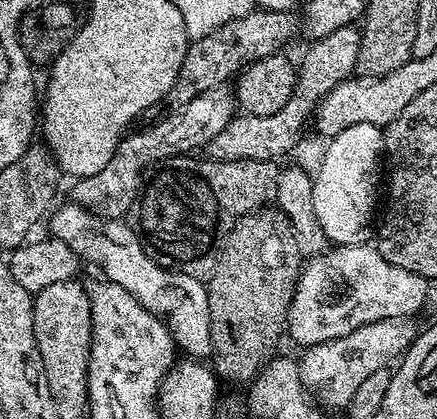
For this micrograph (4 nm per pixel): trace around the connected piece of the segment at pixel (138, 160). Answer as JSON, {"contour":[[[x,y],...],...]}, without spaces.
{"contour":[[[218,88],[203,92],[203,96],[195,96],[195,100],[173,108],[166,118],[159,119],[154,126],[126,133],[115,148],[111,160],[107,160],[107,164],[99,168],[95,176],[79,178],[72,183],[72,201],[87,208],[98,218],[124,219],[125,213],[134,209],[148,166],[156,167],[168,159],[200,151],[197,150],[200,146],[201,149],[208,147],[209,141],[227,128],[227,124],[235,116],[235,98],[227,91],[228,89]]]}

